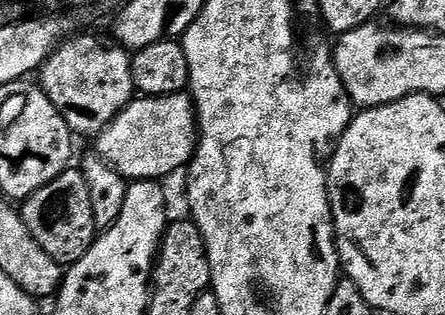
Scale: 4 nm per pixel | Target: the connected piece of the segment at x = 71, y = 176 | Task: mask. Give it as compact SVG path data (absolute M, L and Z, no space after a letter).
M66 170L59 174L47 186L43 186L35 194L31 194L20 205L19 211L31 238L39 242L39 246L56 264L68 266L79 262L83 254L93 245L98 235L95 226L95 214L91 214L91 194L84 171Z

